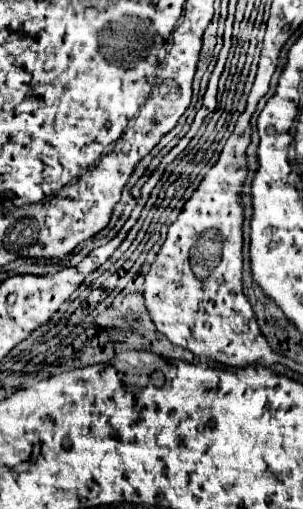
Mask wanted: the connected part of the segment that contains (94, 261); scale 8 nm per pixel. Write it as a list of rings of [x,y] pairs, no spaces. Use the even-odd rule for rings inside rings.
[[[153,177],[153,181],[149,181],[145,187],[145,193],[143,193],[143,197],[139,199],[139,203],[137,203],[137,207],[135,207],[135,211],[133,211],[133,215],[129,217],[129,221],[125,223],[125,227],[117,233],[117,237],[115,239],[111,239],[107,245],[103,245],[103,247],[97,247],[95,251],[91,251],[79,265],[77,265],[77,271],[79,273],[83,273],[83,279],[91,273],[91,271],[95,271],[97,267],[101,267],[107,259],[109,259],[109,255],[113,253],[113,249],[117,249],[119,245],[121,245],[121,241],[125,239],[125,235],[127,235],[127,231],[129,231],[129,227],[133,227],[133,223],[137,221],[137,217],[139,217],[139,207],[143,207],[143,203],[145,203],[145,199],[147,199],[147,193],[153,189],[153,185],[155,185],[155,181],[157,181],[159,177]]]

